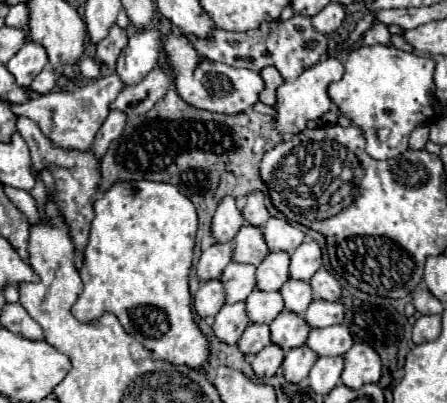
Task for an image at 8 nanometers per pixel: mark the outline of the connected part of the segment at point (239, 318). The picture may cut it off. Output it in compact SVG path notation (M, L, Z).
M232 303L232 305L224 305L220 309L220 313L216 315L216 321L212 325L214 335L228 345L236 345L240 335L244 333L244 329L250 325L246 311L244 311L244 303Z

